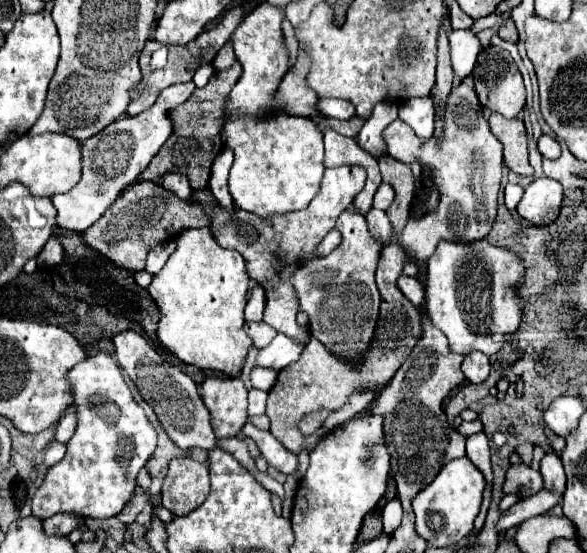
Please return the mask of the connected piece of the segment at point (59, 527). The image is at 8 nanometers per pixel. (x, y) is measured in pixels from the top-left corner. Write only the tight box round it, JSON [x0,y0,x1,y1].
[45,512,81,536]

